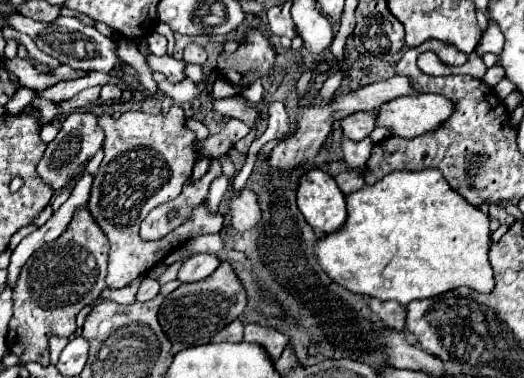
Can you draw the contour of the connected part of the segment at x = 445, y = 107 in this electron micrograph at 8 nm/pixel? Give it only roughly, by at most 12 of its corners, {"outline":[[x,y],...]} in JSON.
{"outline":[[442,94],[400,96],[376,124],[416,138],[442,126],[454,102]]}

